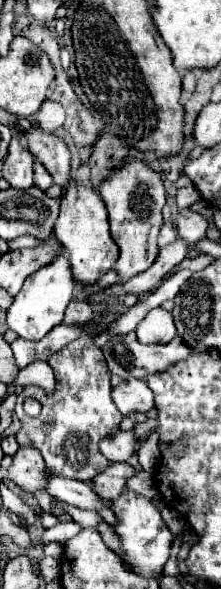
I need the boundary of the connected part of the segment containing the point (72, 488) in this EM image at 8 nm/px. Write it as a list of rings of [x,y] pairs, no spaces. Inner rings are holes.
[[[47,469],[47,475],[49,475],[47,491],[51,497],[57,497],[69,505],[75,505],[79,509],[93,511],[93,513],[99,513],[101,509],[105,509],[105,501],[91,489],[89,483],[55,475],[49,469]]]

